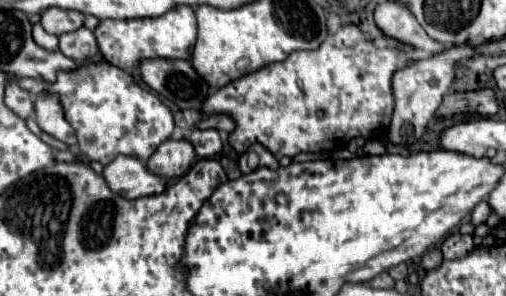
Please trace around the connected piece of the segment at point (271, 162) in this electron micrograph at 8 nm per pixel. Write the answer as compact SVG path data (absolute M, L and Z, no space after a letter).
M253 144L253 150L259 154L259 158L261 158L261 166L271 168L271 170L277 170L277 168L279 168L277 158L275 158L275 156L271 156L271 152L267 152L261 144Z

